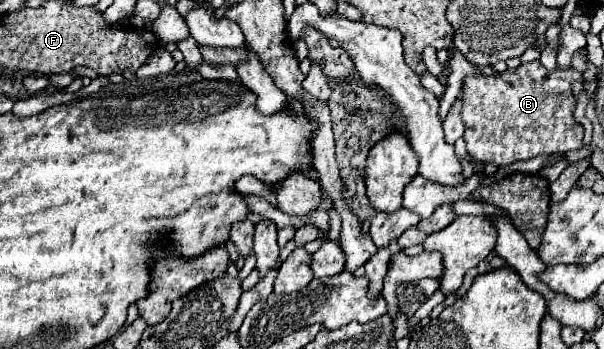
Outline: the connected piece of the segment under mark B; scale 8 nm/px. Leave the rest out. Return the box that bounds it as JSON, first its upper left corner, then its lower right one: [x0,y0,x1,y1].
[460,61,584,166]

